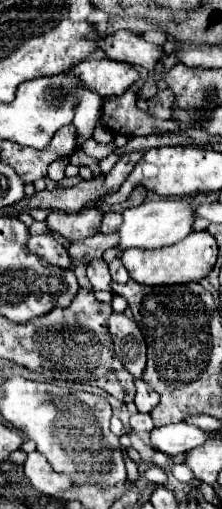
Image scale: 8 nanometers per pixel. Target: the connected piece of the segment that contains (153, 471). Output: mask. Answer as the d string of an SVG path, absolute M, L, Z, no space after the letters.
M151 466L144 472L145 477L152 483L166 485L168 481L167 474L157 466Z

